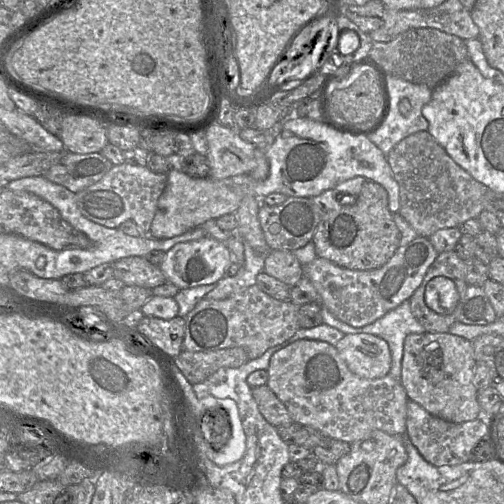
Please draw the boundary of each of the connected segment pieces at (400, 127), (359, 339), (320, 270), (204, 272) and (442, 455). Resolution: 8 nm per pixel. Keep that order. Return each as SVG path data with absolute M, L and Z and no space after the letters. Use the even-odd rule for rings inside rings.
M387 74L387 86L390 95L389 114L381 128L368 136L386 156L407 136L419 131L428 131L429 123L422 115L422 108L431 100L433 91L426 85L411 83L389 74Z
M368 333L345 334L335 347L349 370L358 377L382 378L390 372L391 351L388 343L379 336Z
M417 236L408 244L399 246L394 255L380 268L353 270L317 256L310 263L303 265L303 275L319 293L322 307L326 307L342 322L353 327L362 327L375 322L405 300L409 300L421 285L438 254L428 237Z
M205 235L197 240L174 245L166 253L159 267L167 282L176 285L179 289L187 289L219 282L224 278L231 262L232 255L226 244Z
M413 400L407 402L406 435L417 448L421 456L435 466L455 466L470 461L473 448L485 438L489 438L490 425L485 417L463 423L452 423L434 416Z

